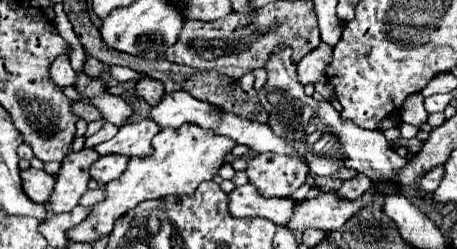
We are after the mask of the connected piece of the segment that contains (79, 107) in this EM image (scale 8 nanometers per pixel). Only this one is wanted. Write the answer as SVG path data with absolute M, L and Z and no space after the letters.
M71 101L71 111L79 117L79 119L85 119L87 123L95 121L95 119L101 119L101 113L91 105L91 103L85 103L85 101Z

